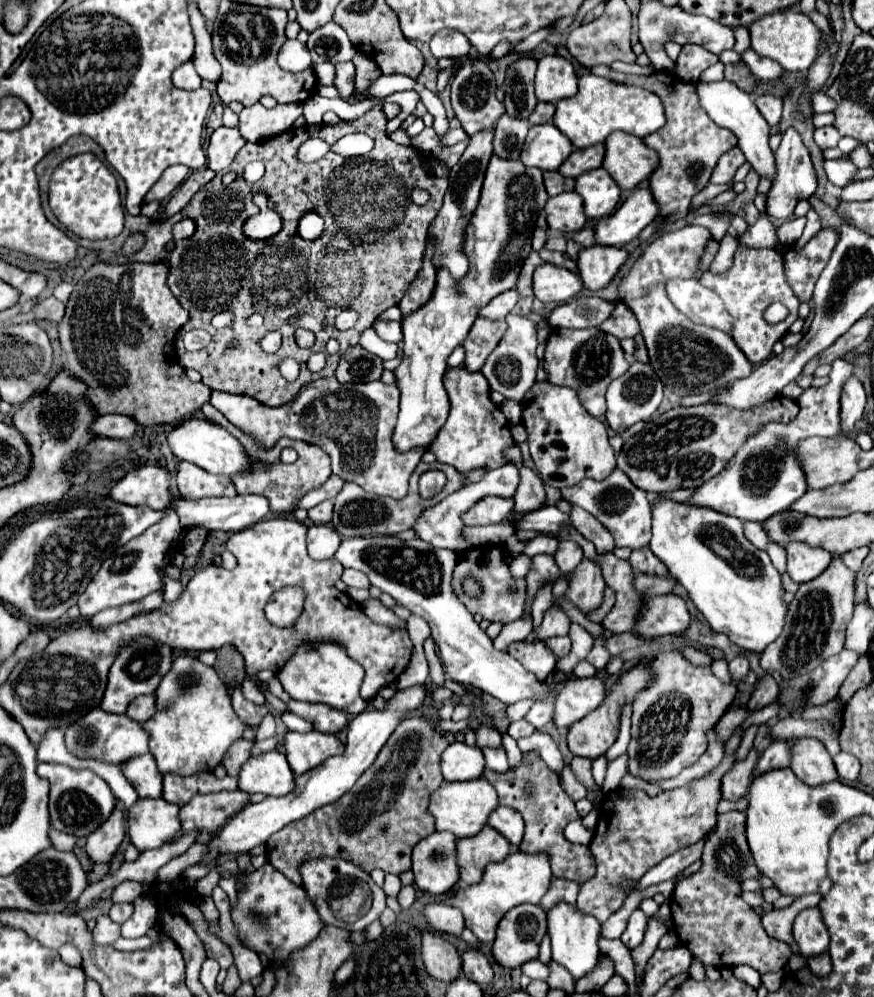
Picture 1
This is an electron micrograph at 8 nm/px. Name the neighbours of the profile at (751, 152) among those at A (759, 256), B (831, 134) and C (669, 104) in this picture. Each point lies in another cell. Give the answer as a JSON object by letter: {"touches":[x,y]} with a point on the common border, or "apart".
{"A":"apart","B":"apart","C":{"touches":[711,118]}}

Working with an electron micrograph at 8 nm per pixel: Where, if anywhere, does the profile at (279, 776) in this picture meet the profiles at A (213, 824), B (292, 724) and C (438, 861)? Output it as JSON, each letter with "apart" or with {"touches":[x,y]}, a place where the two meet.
{"A":{"touches":[244,792]},"B":"apart","C":"apart"}

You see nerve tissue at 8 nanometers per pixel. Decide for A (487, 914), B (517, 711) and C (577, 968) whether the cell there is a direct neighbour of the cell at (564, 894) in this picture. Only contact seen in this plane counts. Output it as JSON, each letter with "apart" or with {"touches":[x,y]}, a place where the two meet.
{"A":{"touches":[547,891]},"B":"apart","C":{"touches":[560,902]}}

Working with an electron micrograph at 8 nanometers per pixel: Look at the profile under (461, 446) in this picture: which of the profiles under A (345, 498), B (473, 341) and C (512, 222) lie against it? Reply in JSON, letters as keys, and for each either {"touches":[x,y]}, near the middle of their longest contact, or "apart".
{"A":{"touches":[451,466]},"B":{"touches":[470,371]},"C":{"touches":[448,410]}}

